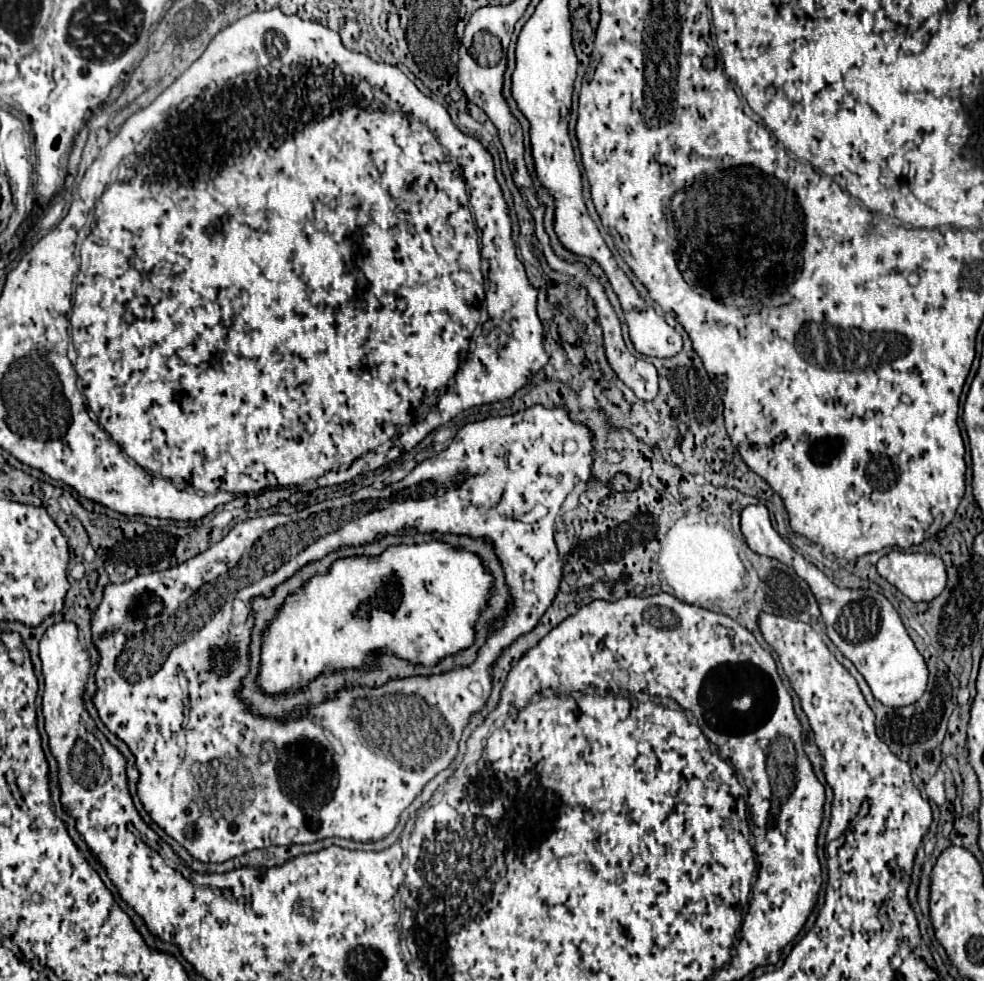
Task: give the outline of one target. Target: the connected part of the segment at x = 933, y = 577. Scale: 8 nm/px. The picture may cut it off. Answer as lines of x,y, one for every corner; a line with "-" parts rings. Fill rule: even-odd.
890,551
878,561
878,573
914,603
932,601
946,587
944,561
930,553

